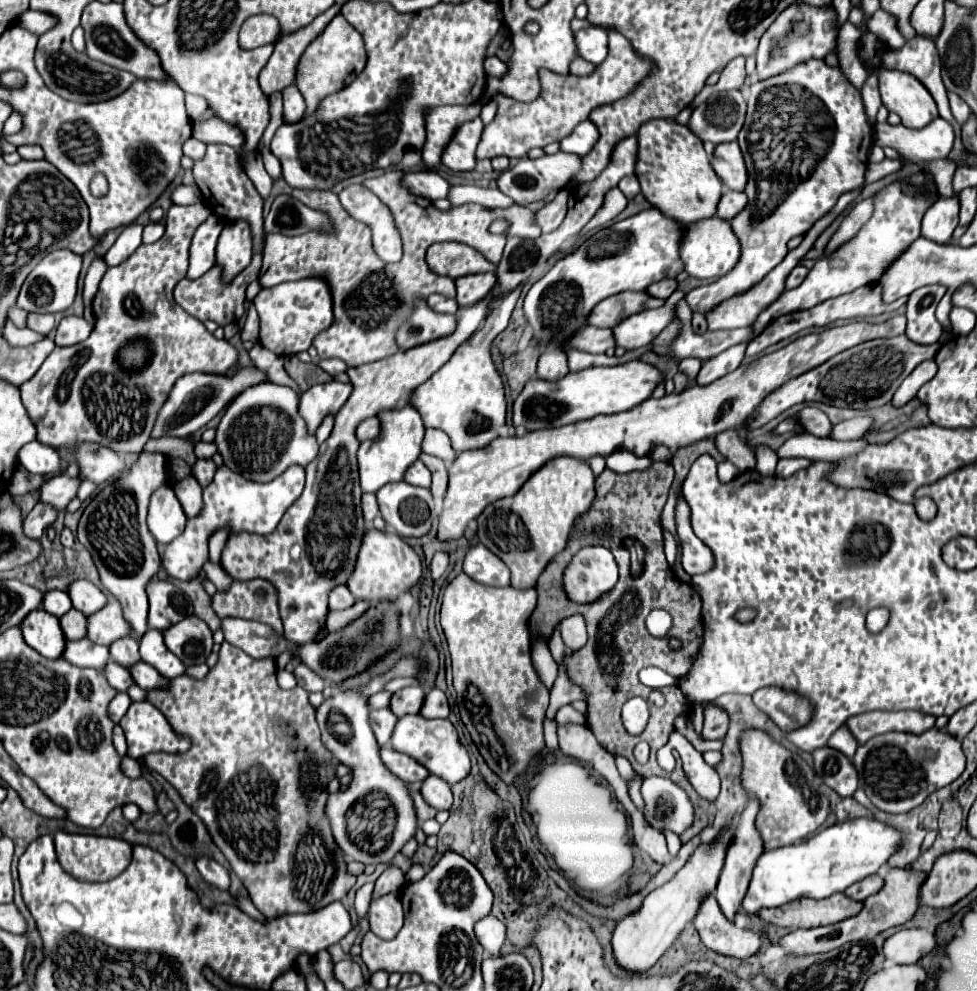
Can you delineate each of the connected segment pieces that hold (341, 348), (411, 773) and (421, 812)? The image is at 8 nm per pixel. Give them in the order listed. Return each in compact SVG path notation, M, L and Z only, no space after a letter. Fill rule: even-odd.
M387 171L381 177L365 179L363 185L371 189L395 215L395 225L403 239L403 257L399 263L385 263L377 257L371 245L371 229L365 223L355 221L339 203L333 191L305 191L293 189L293 197L303 201L311 209L319 209L329 215L333 223L333 233L309 231L297 237L287 237L281 233L267 233L263 267L267 271L259 273L261 287L273 287L281 281L295 281L309 275L325 275L331 283L333 293L333 313L335 321L327 331L321 331L313 345L319 351L321 359L339 357L349 367L373 363L385 357L391 357L399 351L395 333L401 323L413 313L413 303L417 299L427 299L431 293L445 295L455 299L453 279L439 277L431 273L425 261L429 245L438 242L456 241L467 243L482 253L492 263L498 264L502 258L507 237L525 237L535 239L541 235L541 229L533 223L533 211L513 205L507 209L487 209L481 205L461 205L451 207L449 211L439 211L429 199L413 195L407 187L401 185L403 171ZM503 219L509 223L509 233L495 235L489 231L491 223Z
M391 747L381 749L381 759L383 759L385 767L393 775L403 779L405 783L413 785L413 783L421 783L421 781L425 781L429 777L429 771L421 763L417 763L413 757L405 755L405 753L397 753Z
M411 791L411 799L413 799L413 805L415 805L415 813L417 813L417 821L419 821L419 823L423 823L425 819L435 817L437 811L425 803L425 799L421 797L419 791Z

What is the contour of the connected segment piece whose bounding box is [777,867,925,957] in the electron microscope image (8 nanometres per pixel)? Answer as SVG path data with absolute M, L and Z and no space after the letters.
M893 867L885 873L885 885L879 893L871 895L869 899L863 901L863 911L857 917L827 925L827 927L815 927L815 929L797 929L793 933L787 933L785 937L781 937L777 943L783 947L785 955L817 955L817 953L827 953L833 949L839 949L841 945L849 943L849 941L861 941L865 937L873 937L885 929L897 927L907 923L909 919L913 919L913 915L919 909L919 887L925 881L925 873L923 871L909 871L909 869L899 869Z

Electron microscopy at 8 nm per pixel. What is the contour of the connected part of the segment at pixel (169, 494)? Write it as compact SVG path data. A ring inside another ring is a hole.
M161 487L153 493L149 503L149 531L157 539L157 543L171 543L175 537L179 537L185 529L185 513L181 509L181 503L177 501L171 487Z

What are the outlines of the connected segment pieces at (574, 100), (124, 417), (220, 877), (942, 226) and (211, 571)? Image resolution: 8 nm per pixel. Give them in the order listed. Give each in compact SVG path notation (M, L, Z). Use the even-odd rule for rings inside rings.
M609 33L609 55L605 63L597 65L593 75L557 75L553 71L541 69L541 93L535 101L529 103L495 93L493 101L497 103L497 115L483 131L481 143L477 147L477 159L493 159L499 155L505 155L509 159L521 159L533 147L545 147L553 141L565 139L581 121L589 117L593 109L627 97L631 91L637 89L637 83L641 83L641 79L645 79L651 71L653 61L639 55L629 43L629 39L625 39L621 33Z
M205 203L187 207L173 205L167 213L165 235L159 241L141 245L127 261L107 269L93 301L93 313L97 319L89 339L73 347L55 347L33 379L21 385L23 405L37 427L37 439L41 443L59 449L71 445L73 441L95 441L117 453L141 453L149 441L153 419L157 419L157 411L161 411L161 403L165 403L165 395L169 395L169 387L173 387L181 375L193 371L225 375L239 363L239 353L229 341L215 339L201 321L191 317L173 299L173 287L187 273L191 237L209 215L211 209ZM139 341L147 343L149 349L145 365L141 369L123 369L119 363L119 351Z
M199 857L197 859L197 871L201 873L201 877L221 889L221 891L227 891L231 887L231 879L229 879L229 871L225 871L225 867L221 867L217 861L213 859L207 859L207 857Z
M957 197L939 199L923 215L921 235L929 241L935 241L935 243L947 243L957 225L959 225L959 201L957 201Z
M205 563L205 577L219 589L219 591L229 591L233 579L219 567L213 563Z

